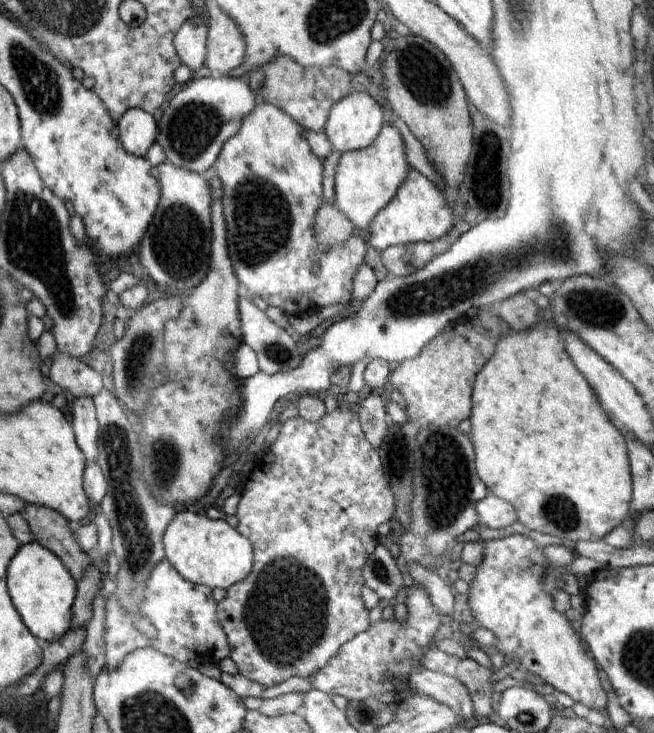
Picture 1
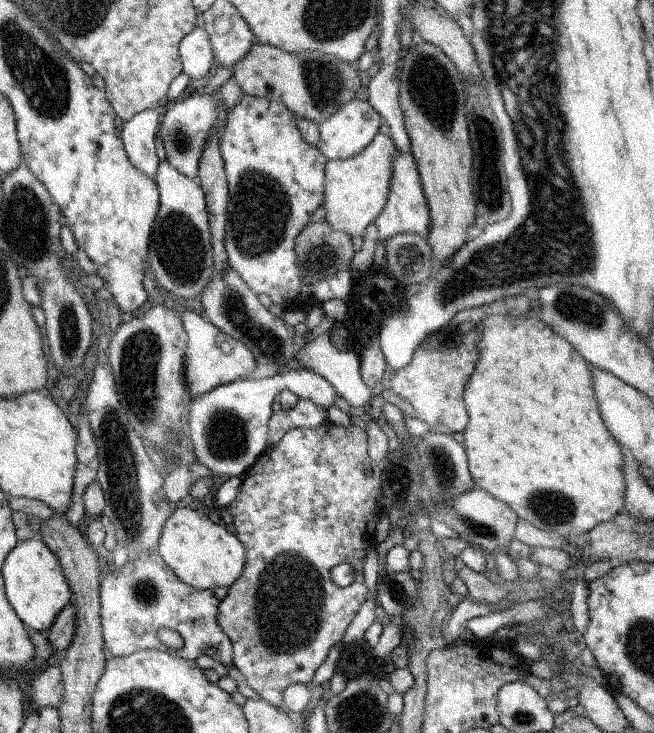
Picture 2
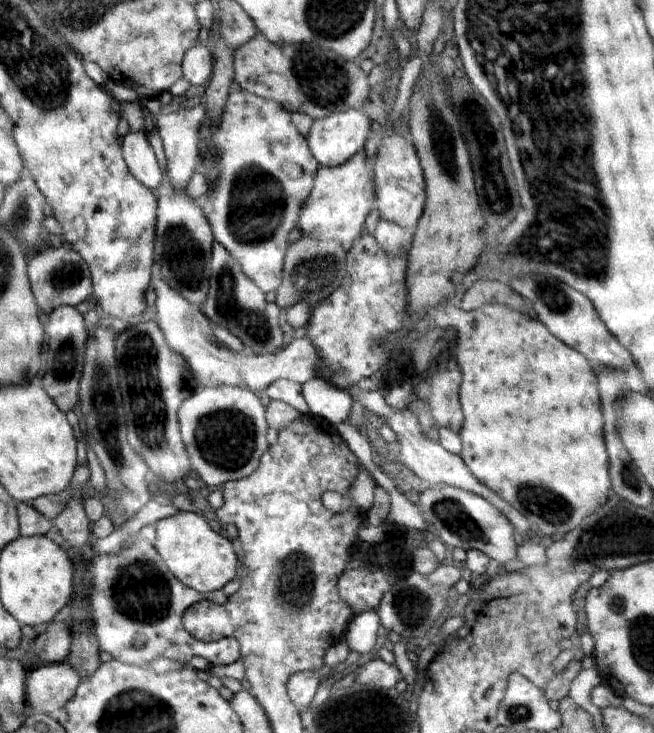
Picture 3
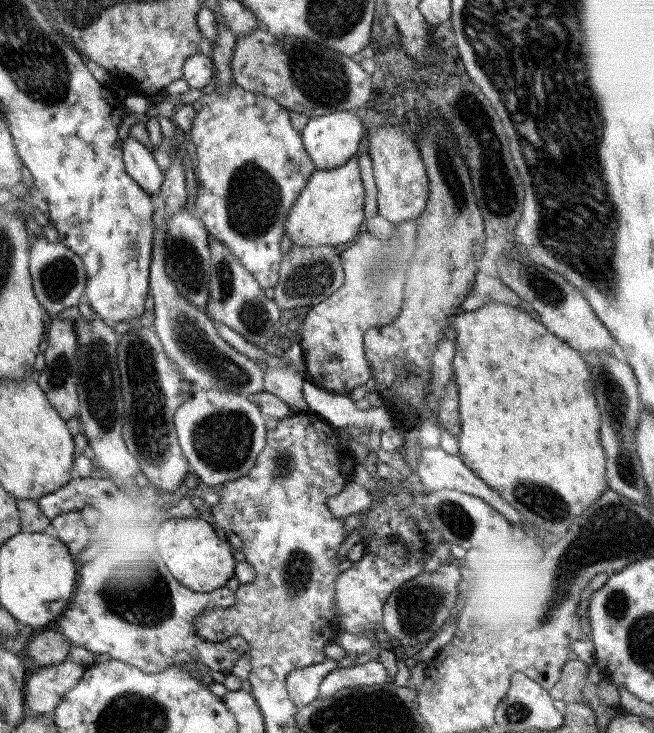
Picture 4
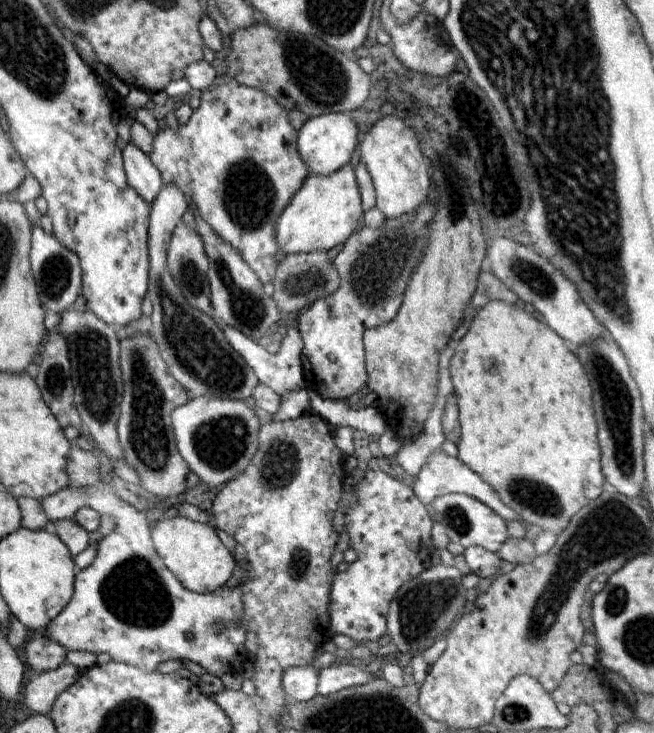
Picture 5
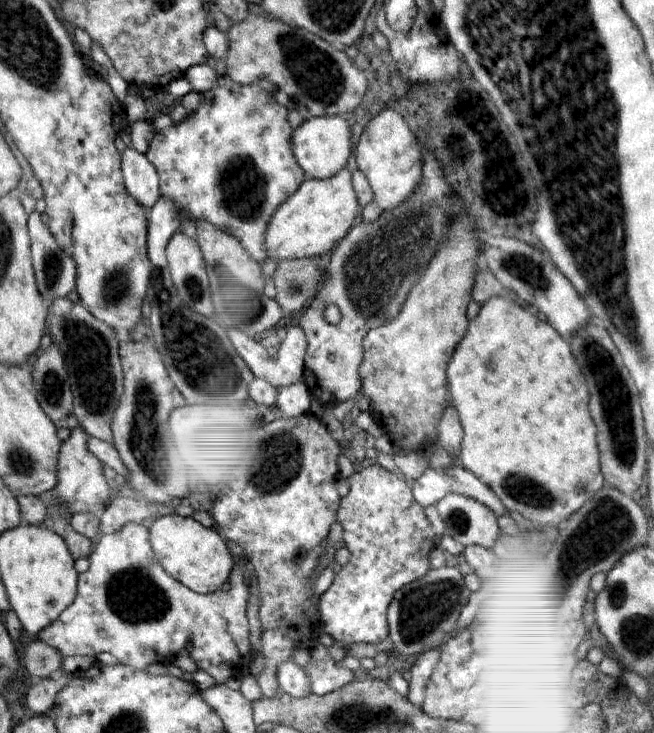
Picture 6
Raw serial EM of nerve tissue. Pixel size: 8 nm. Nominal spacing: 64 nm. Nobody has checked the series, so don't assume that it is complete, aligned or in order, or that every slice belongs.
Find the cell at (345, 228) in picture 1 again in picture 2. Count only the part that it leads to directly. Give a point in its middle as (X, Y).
(321, 253)

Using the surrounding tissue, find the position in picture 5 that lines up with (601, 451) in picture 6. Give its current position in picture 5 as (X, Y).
(601, 451)

